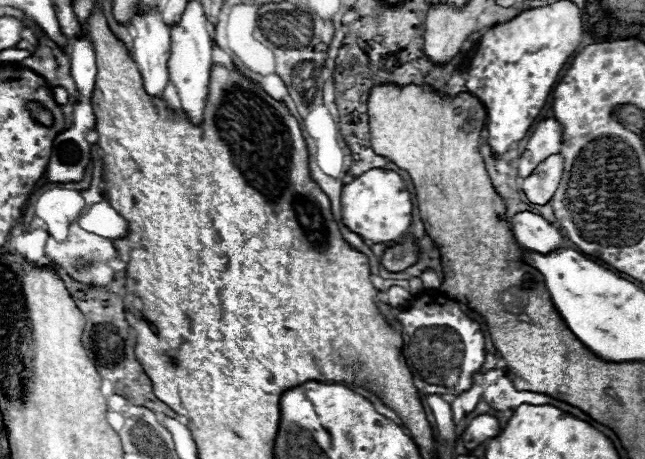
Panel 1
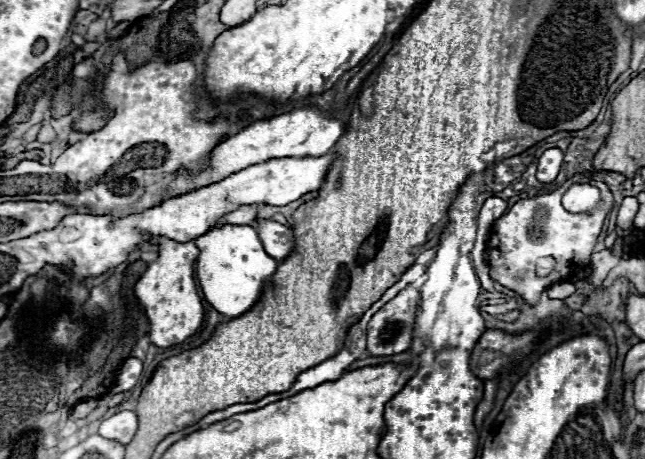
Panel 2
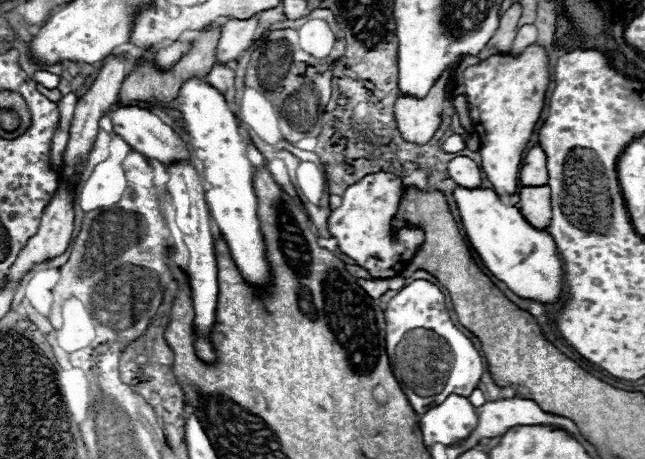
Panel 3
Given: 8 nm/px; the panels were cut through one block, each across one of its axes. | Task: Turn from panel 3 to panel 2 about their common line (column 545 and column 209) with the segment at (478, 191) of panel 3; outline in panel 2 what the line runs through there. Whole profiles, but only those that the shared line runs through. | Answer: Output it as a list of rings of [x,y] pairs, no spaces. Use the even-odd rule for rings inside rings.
[[[224,224],[198,236],[194,242],[200,250],[196,258],[196,276],[206,302],[230,318],[250,310],[278,266],[278,262],[266,254],[256,230],[244,224]]]

